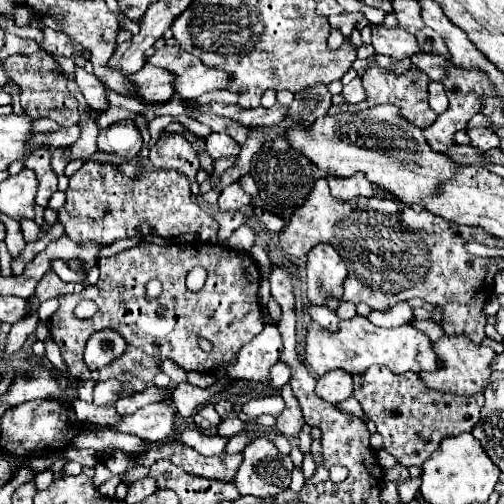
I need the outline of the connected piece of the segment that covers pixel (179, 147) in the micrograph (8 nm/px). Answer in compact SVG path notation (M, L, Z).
M163 133L151 147L149 159L155 167L177 169L189 179L195 179L195 173L199 169L197 153L193 153L189 141L185 141L185 137L179 133Z

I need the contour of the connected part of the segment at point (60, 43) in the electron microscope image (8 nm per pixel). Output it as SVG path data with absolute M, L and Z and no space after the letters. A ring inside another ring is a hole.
M43 29L43 49L53 55L65 55L71 59L77 57L73 39L69 39L65 33L53 31L53 29Z

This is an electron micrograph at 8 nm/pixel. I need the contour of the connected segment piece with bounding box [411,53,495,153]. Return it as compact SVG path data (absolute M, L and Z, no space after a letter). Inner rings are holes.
M431 53L413 55L411 63L413 63L417 69L425 71L431 81L443 83L445 93L447 93L447 97L449 97L449 109L447 109L445 113L437 115L437 121L435 121L433 125L429 125L429 127L423 129L423 135L425 135L427 143L431 145L431 149L445 153L445 151L449 151L449 147L455 145L453 135L455 135L457 131L466 130L467 121L469 121L475 113L479 113L479 109L481 109L481 97L495 97L493 85L491 85L491 81L489 81L487 73L477 71L477 69L471 69L471 71L459 69L459 67L453 65L453 61L447 61L447 59L441 57L441 55L431 55Z

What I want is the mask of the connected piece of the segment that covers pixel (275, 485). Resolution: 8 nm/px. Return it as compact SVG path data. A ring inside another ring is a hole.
M257 437L243 451L243 461L237 469L235 485L241 495L255 495L265 499L289 487L291 471L291 457L281 457L269 439Z

